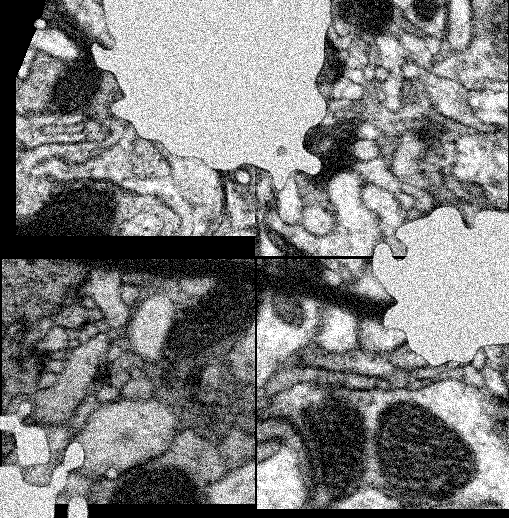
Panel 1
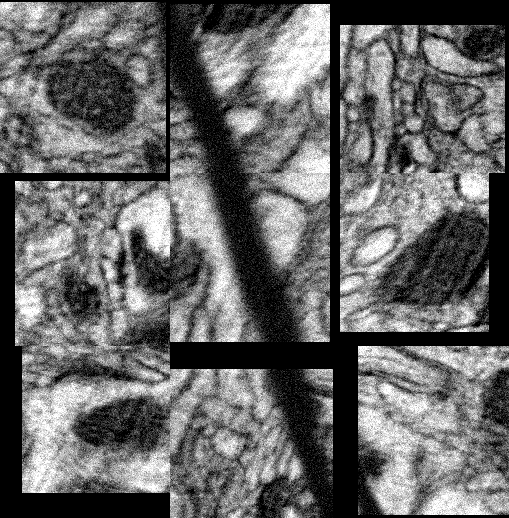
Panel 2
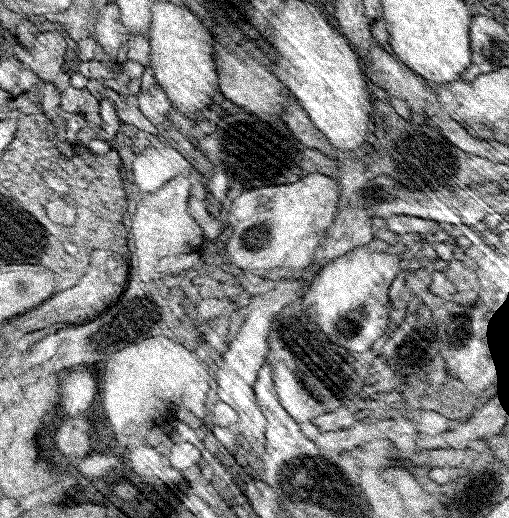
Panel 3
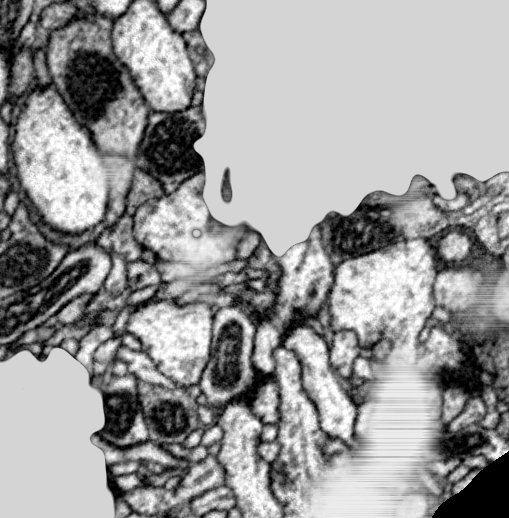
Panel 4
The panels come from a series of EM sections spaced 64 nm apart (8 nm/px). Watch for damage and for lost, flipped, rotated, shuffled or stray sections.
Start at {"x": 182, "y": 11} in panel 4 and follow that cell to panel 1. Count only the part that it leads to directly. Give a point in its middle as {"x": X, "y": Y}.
{"x": 77, "y": 420}

